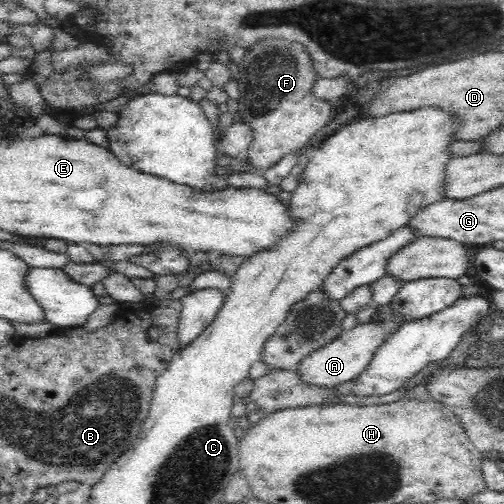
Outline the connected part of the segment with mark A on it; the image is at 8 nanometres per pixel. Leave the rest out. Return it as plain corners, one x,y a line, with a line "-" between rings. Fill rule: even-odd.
389,305
376,307
379,310
379,321
356,324
353,329
344,331
338,339
302,358
298,362
298,367
294,368
298,373
298,379
306,382
306,385
332,390
336,387
346,387
350,381
358,376
368,366
370,358
376,353
382,342
404,322
399,316
393,314

